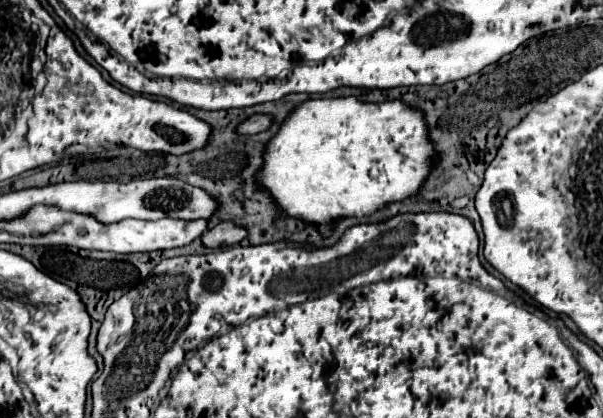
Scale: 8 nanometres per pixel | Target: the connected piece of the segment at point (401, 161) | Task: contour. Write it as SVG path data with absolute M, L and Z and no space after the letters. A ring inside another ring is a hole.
M353 96L307 100L291 112L279 134L269 142L259 182L273 194L281 212L319 224L319 230L329 234L325 224L331 218L371 214L389 202L417 194L421 182L431 172L431 156L433 146L427 142L427 126L421 112L403 102L363 104Z

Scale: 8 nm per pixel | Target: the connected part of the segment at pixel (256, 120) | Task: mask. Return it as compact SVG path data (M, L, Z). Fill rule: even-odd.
M255 114L239 126L239 132L241 134L259 134L259 132L265 132L267 128L271 128L271 124L273 124L271 114Z

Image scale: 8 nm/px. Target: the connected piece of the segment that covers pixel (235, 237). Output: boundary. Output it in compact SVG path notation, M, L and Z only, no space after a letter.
M221 222L213 230L207 230L201 240L207 248L227 248L235 246L245 238L245 230L237 226L235 222Z

